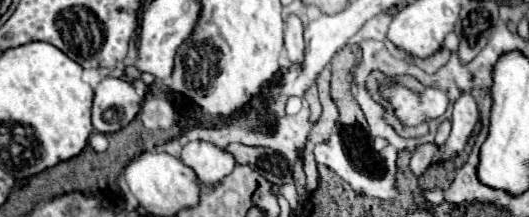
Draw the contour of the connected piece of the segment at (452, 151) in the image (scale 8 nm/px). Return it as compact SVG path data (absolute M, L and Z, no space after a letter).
M463 92L461 98L453 104L451 134L449 134L447 142L443 146L439 146L439 150L435 152L431 164L445 164L445 162L451 162L453 158L457 158L465 150L465 144L467 144L477 120L479 120L477 104L475 104L471 94Z

